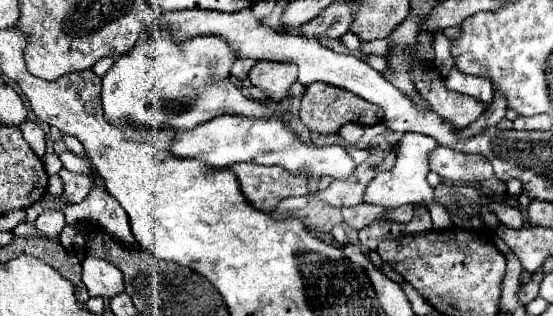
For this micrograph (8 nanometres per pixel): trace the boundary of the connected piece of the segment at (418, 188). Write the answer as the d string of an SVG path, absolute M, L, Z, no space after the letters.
M405 133L399 143L397 143L397 163L391 171L381 171L373 177L373 181L367 185L365 203L373 203L373 205L383 205L383 207L399 207L405 203L417 203L417 201L427 201L429 211L431 211L431 219L433 219L433 227L435 229L449 229L451 227L451 219L449 213L443 205L433 201L434 189L427 182L427 173L429 173L429 155L431 151L437 147L437 141L421 135L421 133Z

